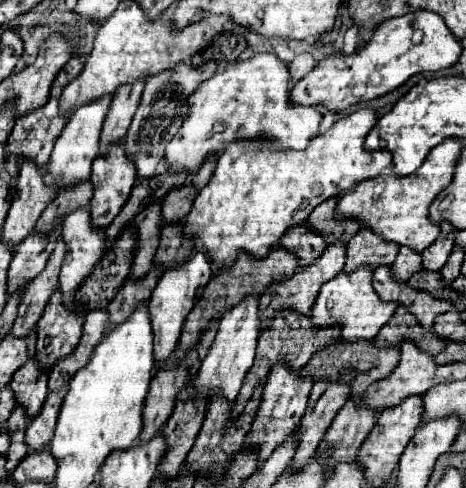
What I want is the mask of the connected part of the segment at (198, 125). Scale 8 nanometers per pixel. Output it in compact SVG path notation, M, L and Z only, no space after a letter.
M254 53L244 61L230 61L222 71L202 81L188 99L188 115L166 147L166 161L172 171L188 169L196 173L210 153L224 151L224 143L234 139L268 137L278 139L280 147L302 149L318 133L322 111L316 105L298 105L290 101L290 67L276 53Z

